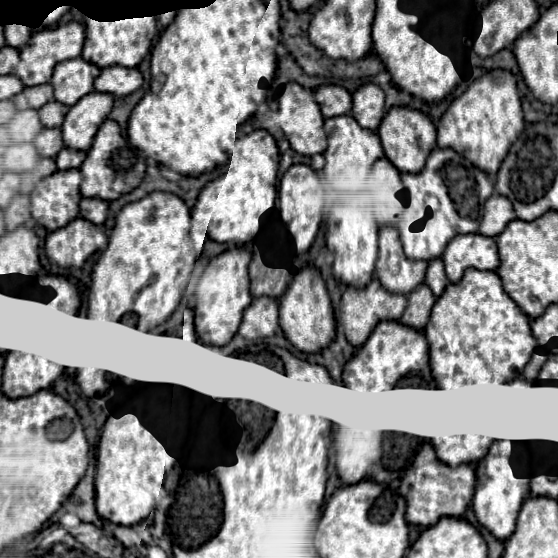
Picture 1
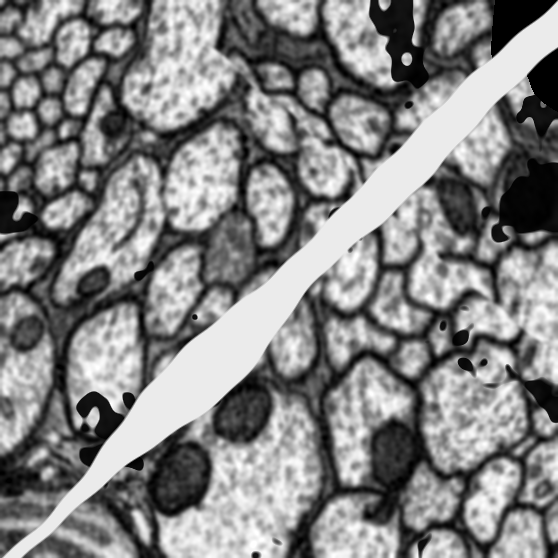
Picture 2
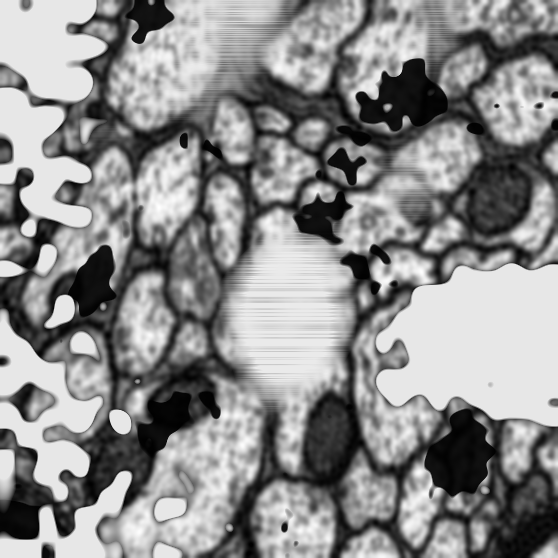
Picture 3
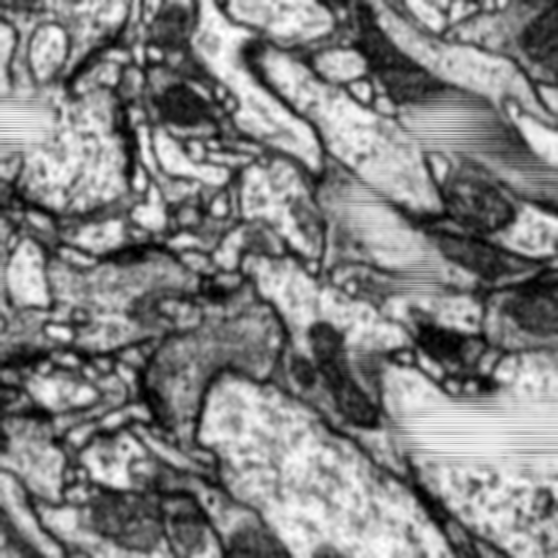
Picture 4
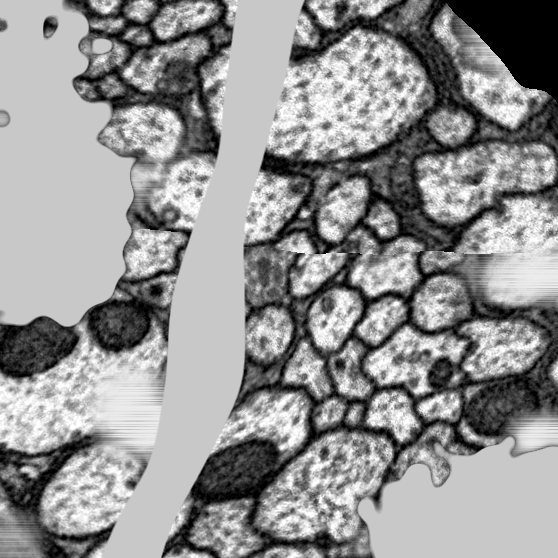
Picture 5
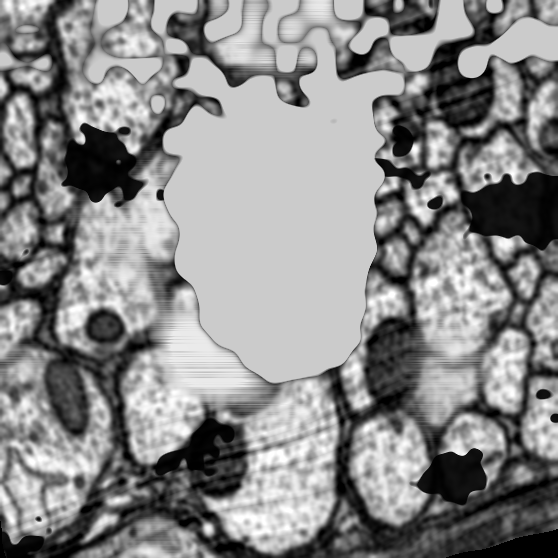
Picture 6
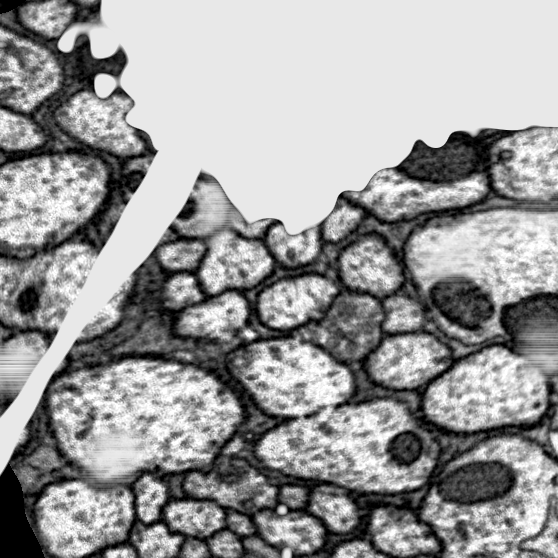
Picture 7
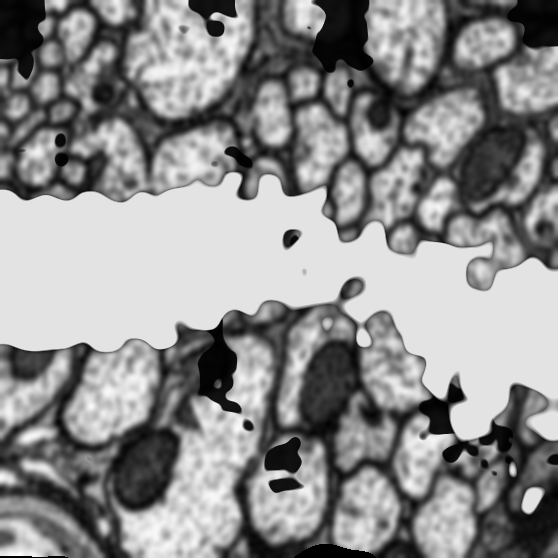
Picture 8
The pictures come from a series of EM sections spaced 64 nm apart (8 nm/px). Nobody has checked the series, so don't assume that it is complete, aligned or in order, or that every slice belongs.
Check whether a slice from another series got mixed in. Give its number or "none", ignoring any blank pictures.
4

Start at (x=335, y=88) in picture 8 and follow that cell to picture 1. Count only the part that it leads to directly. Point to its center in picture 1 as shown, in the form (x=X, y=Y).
(x=369, y=112)

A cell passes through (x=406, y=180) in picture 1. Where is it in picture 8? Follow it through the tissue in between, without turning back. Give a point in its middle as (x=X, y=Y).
(x=394, y=194)

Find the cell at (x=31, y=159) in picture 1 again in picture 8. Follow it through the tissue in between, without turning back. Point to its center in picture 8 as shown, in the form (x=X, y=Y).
(x=18, y=106)

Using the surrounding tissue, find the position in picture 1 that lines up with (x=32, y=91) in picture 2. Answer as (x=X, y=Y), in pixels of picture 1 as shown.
(x=31, y=128)

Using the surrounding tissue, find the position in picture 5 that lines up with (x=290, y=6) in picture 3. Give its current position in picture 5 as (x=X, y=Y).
(x=481, y=135)

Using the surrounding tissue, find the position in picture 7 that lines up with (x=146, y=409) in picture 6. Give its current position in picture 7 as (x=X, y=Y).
(x=483, y=407)

